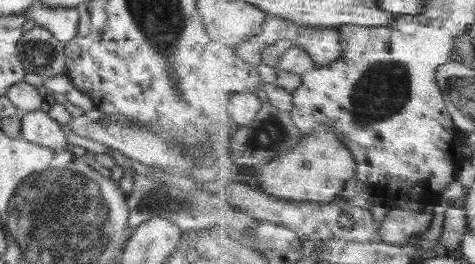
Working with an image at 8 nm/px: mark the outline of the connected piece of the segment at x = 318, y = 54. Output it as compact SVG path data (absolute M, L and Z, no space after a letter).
M305 27L296 44L304 46L319 66L332 65L346 53L345 45L342 44L341 30L337 28Z

